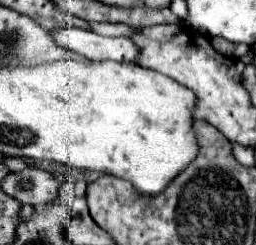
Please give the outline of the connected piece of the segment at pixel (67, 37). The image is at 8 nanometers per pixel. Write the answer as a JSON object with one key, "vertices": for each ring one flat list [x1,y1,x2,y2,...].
{"vertices":[[65,28,55,32,55,42,65,46,87,60,117,60,117,62,137,62,139,46,131,38,105,38,91,30]]}

